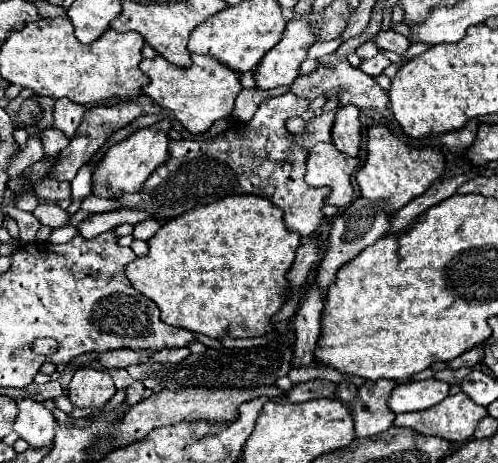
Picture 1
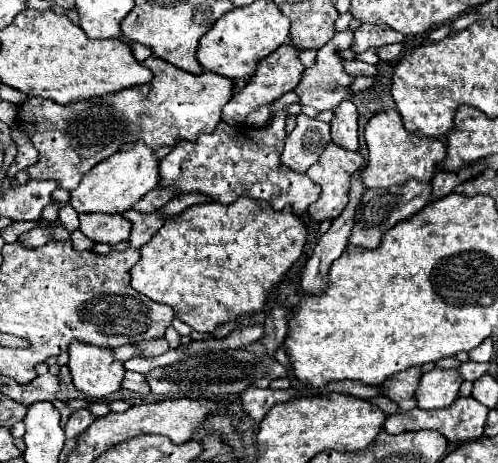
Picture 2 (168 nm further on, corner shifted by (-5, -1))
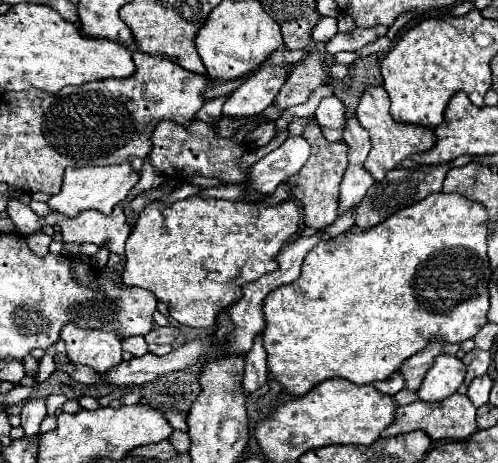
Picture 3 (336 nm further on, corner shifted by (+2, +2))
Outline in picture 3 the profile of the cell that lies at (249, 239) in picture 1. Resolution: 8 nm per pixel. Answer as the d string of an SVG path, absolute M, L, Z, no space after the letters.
M192 196L174 204L154 200L140 212L126 240L126 268L122 272L122 282L150 290L168 306L170 316L184 326L214 326L216 314L240 300L244 284L278 268L274 258L298 230L298 222L300 210L292 198L274 206L264 202L232 202L202 196Z

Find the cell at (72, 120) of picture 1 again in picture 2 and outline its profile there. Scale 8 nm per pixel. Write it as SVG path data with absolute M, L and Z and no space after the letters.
M155 55L143 61L143 65L153 71L153 81L111 93L107 97L93 97L71 105L29 97L17 113L17 123L21 121L21 127L39 151L39 161L33 167L27 167L29 177L55 179L59 187L73 191L85 173L109 155L117 153L125 143L141 139L151 149L159 149L161 145L173 147L173 141L177 139L197 141L201 131L215 131L221 121L223 105L233 97L233 79L211 71L193 75Z

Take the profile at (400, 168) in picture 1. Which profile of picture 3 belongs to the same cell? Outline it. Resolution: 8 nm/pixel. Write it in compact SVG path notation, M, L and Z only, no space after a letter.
M370 86L362 92L360 104L356 108L356 116L358 116L360 124L370 132L372 150L370 150L364 166L374 176L376 182L380 182L386 176L386 172L396 168L404 158L408 158L410 154L416 154L416 152L426 152L436 142L436 136L430 128L416 126L416 124L400 124L390 116L390 98L382 86Z

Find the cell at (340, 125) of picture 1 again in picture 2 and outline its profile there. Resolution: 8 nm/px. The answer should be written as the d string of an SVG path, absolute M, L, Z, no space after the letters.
M343 101L335 111L335 117L331 121L331 137L333 143L357 151L359 149L359 139L357 139L357 109L351 101Z

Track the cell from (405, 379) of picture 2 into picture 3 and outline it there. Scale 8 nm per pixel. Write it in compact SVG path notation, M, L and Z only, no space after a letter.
M430 342L426 346L426 350L422 350L420 354L414 354L412 358L408 358L402 364L400 372L402 372L404 380L406 380L406 388L410 388L410 390L418 390L420 388L420 384L422 384L426 372L430 370L434 358L440 356L442 350L444 350L442 342Z

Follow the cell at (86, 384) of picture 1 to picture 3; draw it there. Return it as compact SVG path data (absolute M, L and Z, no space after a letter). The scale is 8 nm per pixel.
M66 322L60 338L66 342L68 360L72 364L84 364L104 374L122 362L122 338L110 334L110 330L84 330L74 322Z

